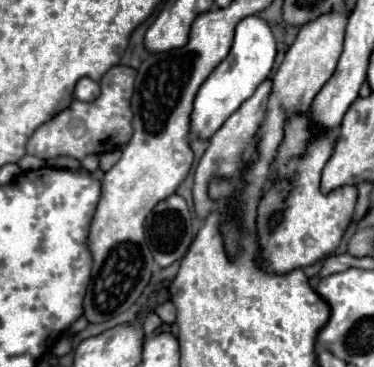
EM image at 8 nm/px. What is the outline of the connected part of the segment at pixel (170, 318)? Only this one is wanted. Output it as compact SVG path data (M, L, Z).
M166 301L160 307L156 307L156 313L164 323L174 323L174 319L176 319L176 309L174 309L172 301Z

